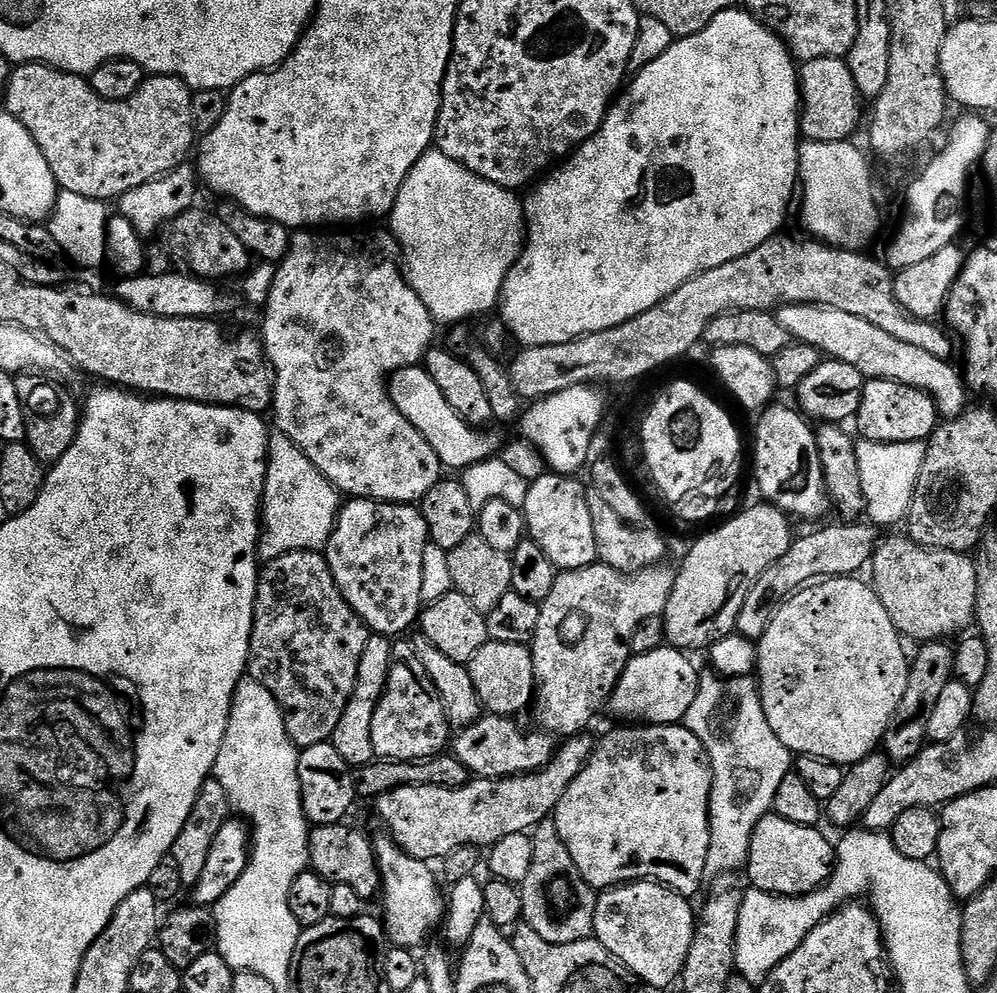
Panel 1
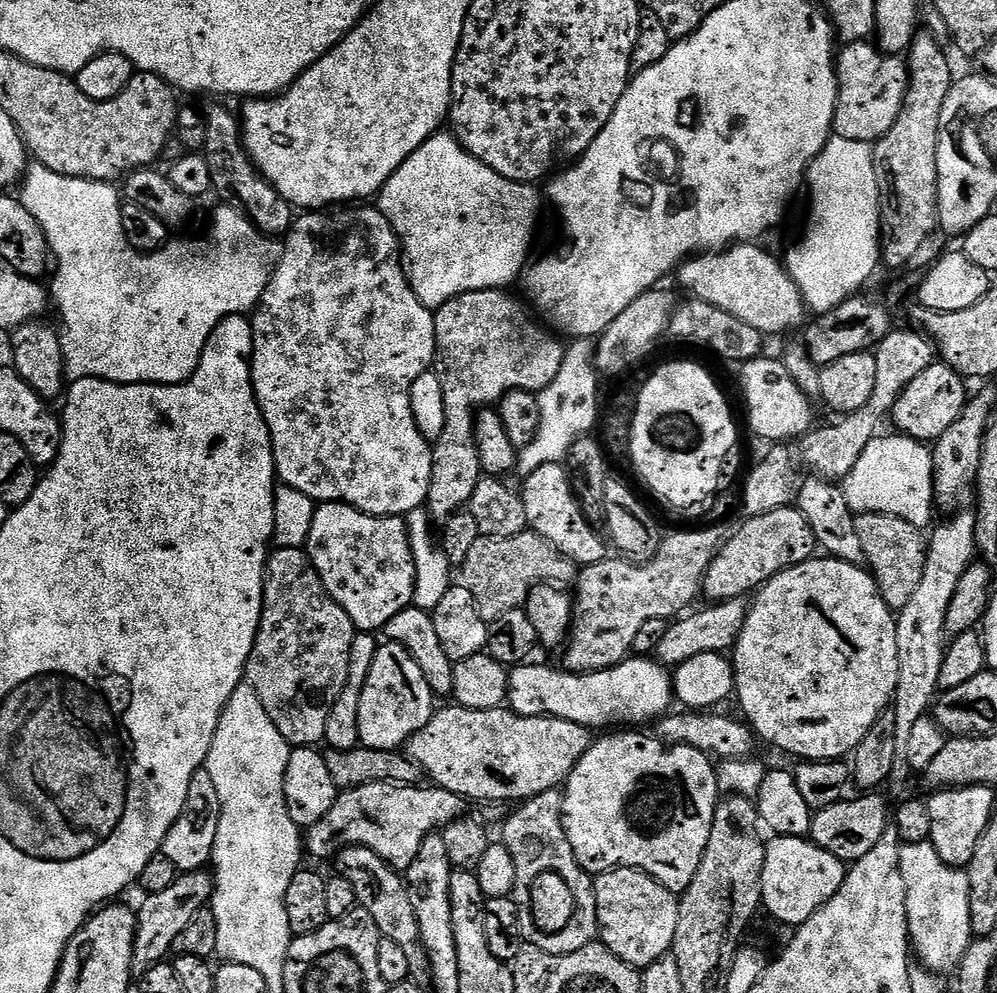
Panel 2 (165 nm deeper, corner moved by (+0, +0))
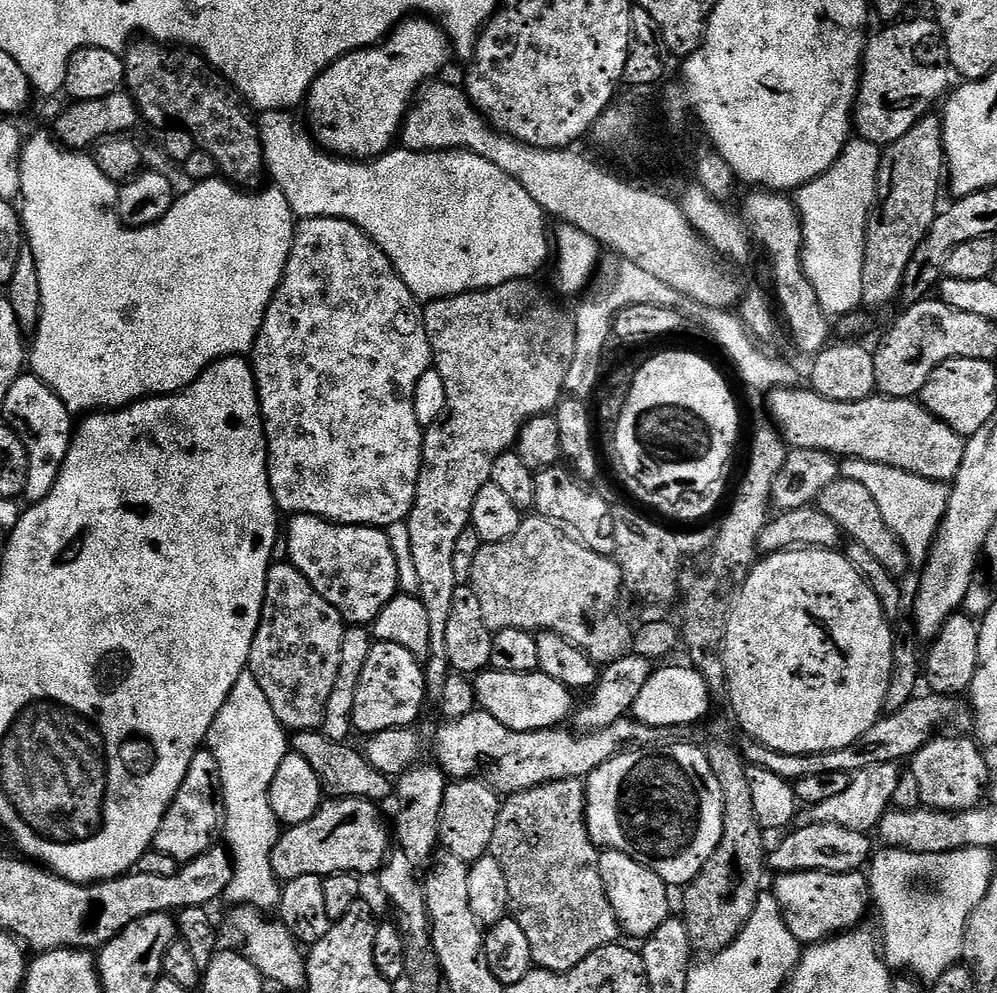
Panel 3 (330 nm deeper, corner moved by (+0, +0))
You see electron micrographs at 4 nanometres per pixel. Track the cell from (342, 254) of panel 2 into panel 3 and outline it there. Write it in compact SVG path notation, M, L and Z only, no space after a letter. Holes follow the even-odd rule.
M323 216L322 218L310 218L309 220L301 219L297 223L296 236L292 240L292 249L290 250L290 258L284 271L284 277L278 286L278 290L274 294L274 298L270 302L270 306L266 310L266 318L262 322L260 333L257 334L256 341L250 353L250 363L252 373L256 375L256 390L260 393L260 417L264 419L264 437L268 443L268 477L270 478L270 490L276 499L277 509L281 513L288 512L287 514L320 516L324 520L333 520L335 524L367 524L370 528L383 528L385 530L391 524L407 521L408 515L411 514L412 507L416 501L416 487L418 486L418 478L420 477L420 467L424 464L425 429L421 428L418 422L418 414L414 414L414 390L418 386L418 378L422 378L422 374L426 374L433 367L432 347L426 334L424 309L421 301L406 286L406 282L402 282L402 278L394 270L390 258L386 258L383 250L361 228L354 226L354 222L346 222L342 218L326 218Z

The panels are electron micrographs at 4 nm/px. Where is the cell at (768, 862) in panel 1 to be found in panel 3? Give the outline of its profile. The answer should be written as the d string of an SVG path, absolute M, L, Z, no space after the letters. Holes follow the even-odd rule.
M863 871L786 872L775 877L774 895L784 912L784 924L801 946L816 944L855 929L870 910L870 880Z

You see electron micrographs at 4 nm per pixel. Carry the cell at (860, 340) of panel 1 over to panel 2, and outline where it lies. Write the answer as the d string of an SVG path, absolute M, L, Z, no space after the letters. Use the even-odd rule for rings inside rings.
M737 242L721 251L689 259L678 269L681 286L695 299L710 302L720 310L742 318L742 322L749 323L759 332L771 334L799 329L806 320L804 296L792 281L793 273L756 244L759 243Z

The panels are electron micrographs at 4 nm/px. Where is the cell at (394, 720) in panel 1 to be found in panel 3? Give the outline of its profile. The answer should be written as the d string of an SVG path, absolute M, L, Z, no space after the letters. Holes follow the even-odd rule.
M373 643L370 658L362 666L362 678L358 678L358 690L354 694L352 726L365 737L382 730L412 728L424 708L426 697L426 668L410 650L402 650L397 644Z

